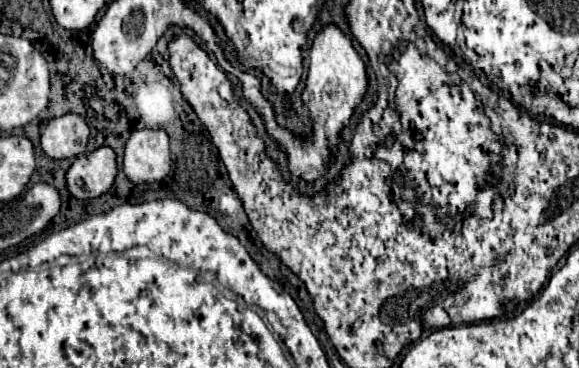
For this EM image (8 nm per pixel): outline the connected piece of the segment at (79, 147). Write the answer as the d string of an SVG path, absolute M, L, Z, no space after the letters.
M66 113L46 123L42 131L42 149L48 157L68 159L86 151L90 127L78 113Z

